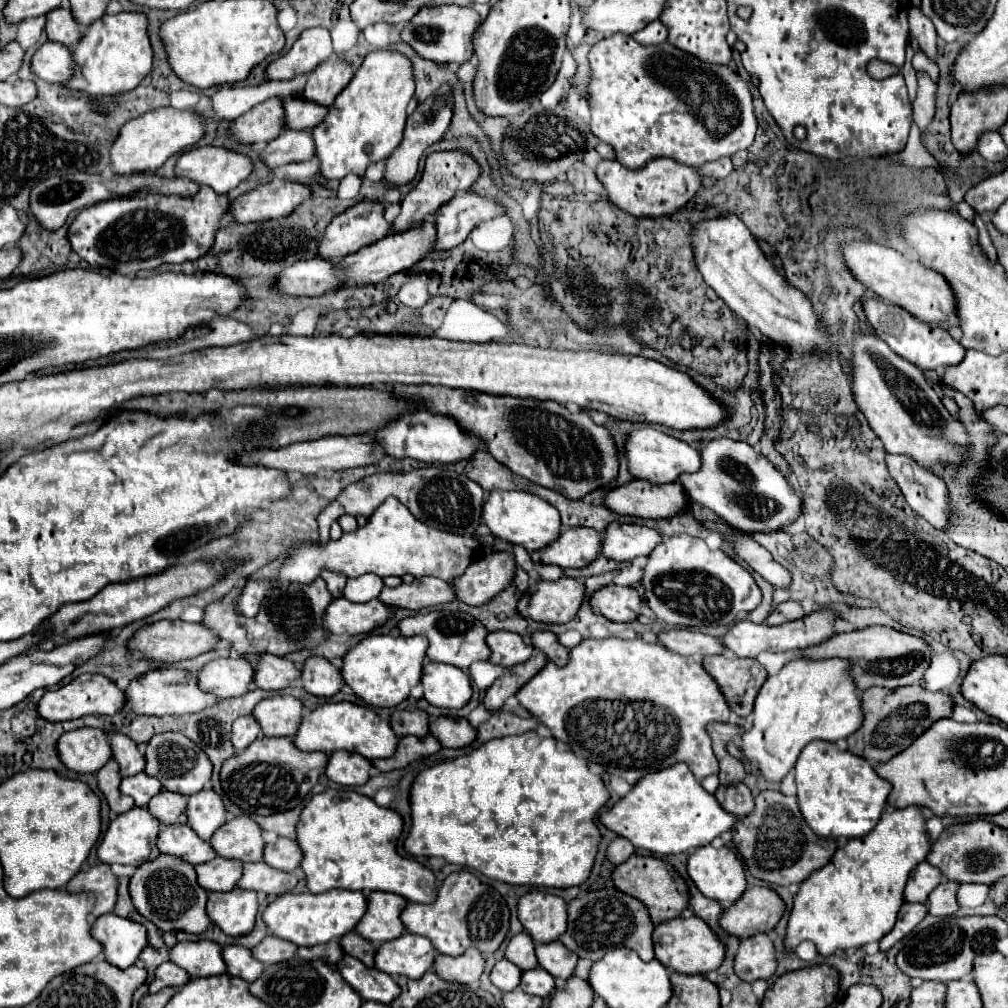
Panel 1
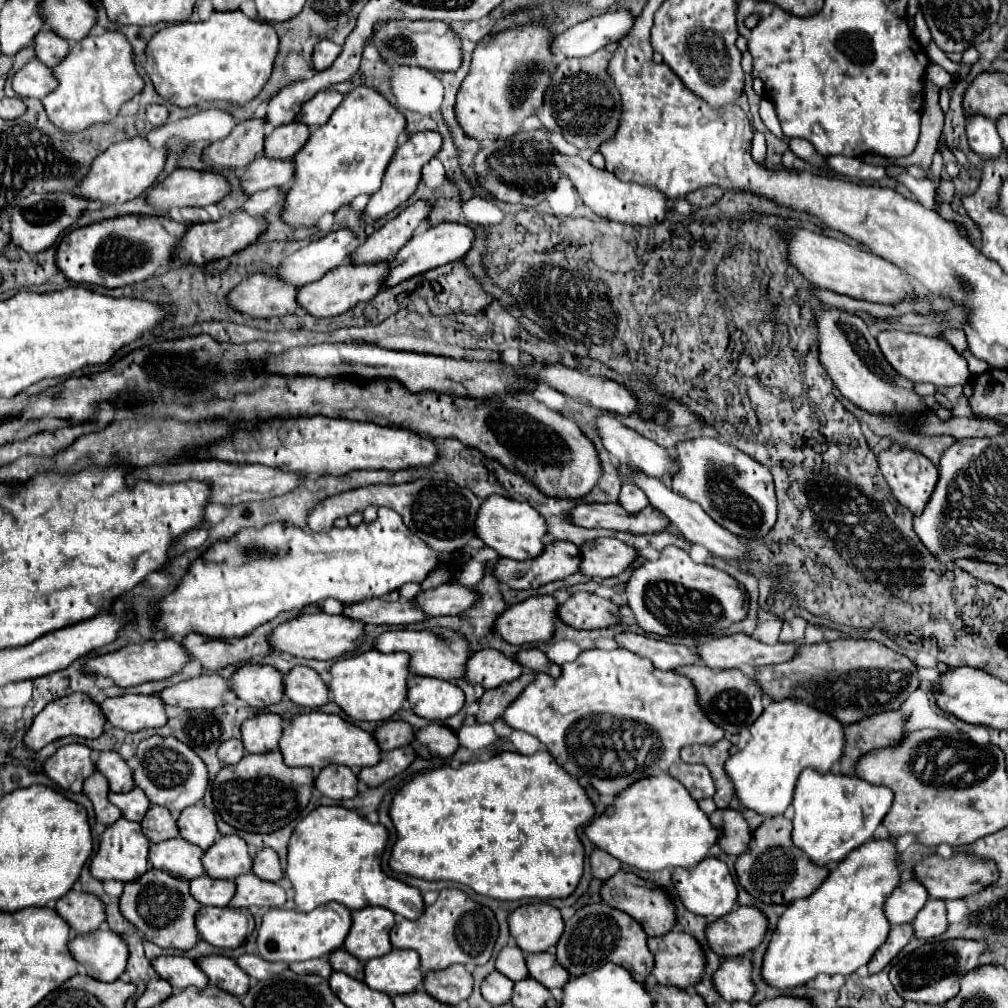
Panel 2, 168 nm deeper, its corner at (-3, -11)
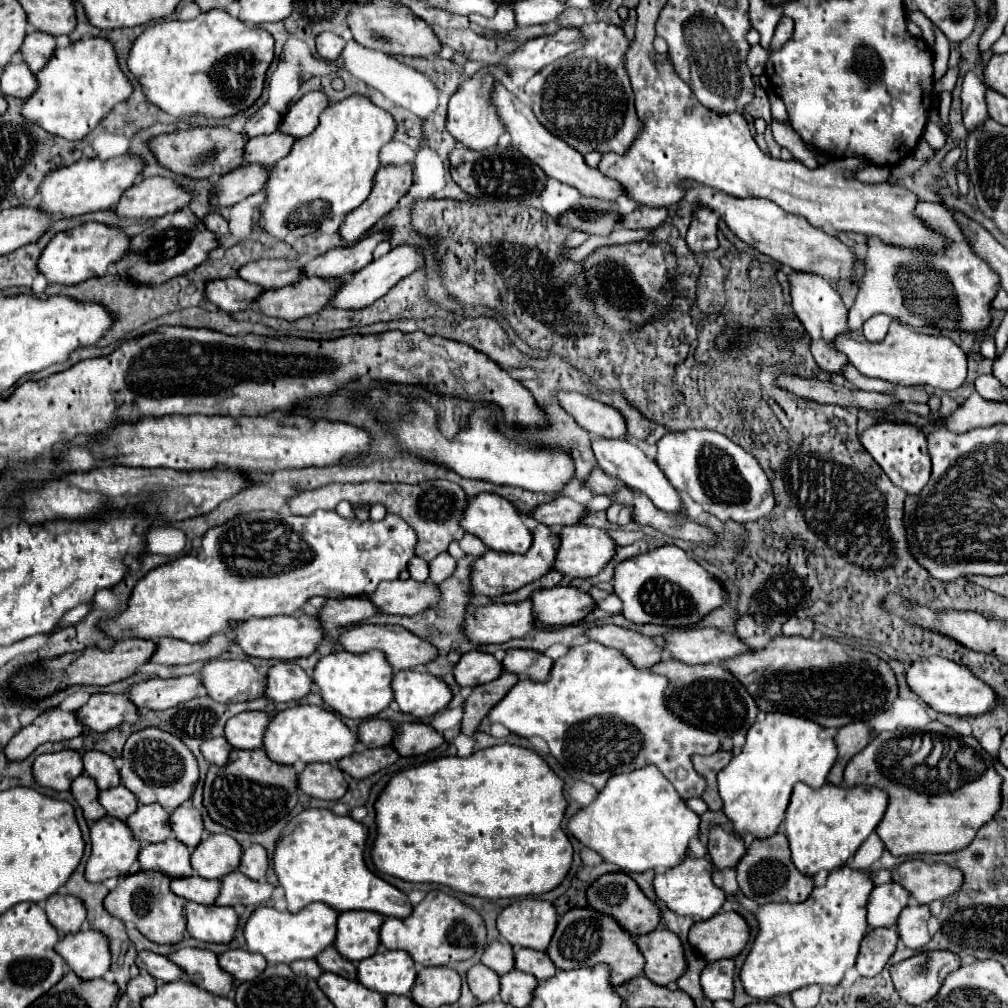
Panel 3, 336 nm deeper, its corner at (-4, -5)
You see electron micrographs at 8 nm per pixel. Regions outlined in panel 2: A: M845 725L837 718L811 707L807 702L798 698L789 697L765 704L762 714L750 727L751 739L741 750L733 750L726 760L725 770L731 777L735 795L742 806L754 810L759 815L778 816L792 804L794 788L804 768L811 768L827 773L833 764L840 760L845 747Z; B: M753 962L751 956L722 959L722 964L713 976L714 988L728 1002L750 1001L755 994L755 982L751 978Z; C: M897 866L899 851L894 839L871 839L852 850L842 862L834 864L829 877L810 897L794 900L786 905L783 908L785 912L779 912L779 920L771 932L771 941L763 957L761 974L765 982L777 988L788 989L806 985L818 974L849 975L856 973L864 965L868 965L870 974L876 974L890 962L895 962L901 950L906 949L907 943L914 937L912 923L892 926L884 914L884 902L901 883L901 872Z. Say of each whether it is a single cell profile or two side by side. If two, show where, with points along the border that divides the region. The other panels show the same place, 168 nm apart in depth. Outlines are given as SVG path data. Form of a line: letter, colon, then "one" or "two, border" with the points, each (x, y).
A: one
B: one
C: two, border (892, 926), (886, 939), (867, 962), (868, 964)

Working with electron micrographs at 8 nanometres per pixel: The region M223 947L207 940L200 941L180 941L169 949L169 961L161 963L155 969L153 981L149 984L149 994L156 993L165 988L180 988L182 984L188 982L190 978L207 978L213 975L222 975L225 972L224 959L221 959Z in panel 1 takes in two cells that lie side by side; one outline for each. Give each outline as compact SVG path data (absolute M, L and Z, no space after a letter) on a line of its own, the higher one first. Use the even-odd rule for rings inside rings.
M207 940L180 941L169 949L169 960L180 967L181 970L191 975L191 978L207 978L213 975L222 975L225 972L224 959L221 959L223 947Z
M165 961L155 969L155 976L153 981L149 984L149 994L156 993L165 988L180 988L182 984L188 982L191 975L181 970L180 967L175 966L172 961Z

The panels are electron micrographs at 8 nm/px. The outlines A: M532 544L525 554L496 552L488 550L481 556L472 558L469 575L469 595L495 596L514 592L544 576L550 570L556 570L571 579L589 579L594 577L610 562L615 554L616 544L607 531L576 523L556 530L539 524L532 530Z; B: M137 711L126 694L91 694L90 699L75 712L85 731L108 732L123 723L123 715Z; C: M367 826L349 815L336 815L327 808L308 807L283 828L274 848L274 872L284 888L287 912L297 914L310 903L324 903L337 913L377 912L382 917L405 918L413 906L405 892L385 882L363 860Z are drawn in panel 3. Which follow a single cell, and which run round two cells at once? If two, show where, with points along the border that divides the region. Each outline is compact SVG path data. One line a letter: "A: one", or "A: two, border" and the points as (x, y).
A: two, border (558, 530), (560, 543), (552, 566), (553, 569)
B: one
C: one

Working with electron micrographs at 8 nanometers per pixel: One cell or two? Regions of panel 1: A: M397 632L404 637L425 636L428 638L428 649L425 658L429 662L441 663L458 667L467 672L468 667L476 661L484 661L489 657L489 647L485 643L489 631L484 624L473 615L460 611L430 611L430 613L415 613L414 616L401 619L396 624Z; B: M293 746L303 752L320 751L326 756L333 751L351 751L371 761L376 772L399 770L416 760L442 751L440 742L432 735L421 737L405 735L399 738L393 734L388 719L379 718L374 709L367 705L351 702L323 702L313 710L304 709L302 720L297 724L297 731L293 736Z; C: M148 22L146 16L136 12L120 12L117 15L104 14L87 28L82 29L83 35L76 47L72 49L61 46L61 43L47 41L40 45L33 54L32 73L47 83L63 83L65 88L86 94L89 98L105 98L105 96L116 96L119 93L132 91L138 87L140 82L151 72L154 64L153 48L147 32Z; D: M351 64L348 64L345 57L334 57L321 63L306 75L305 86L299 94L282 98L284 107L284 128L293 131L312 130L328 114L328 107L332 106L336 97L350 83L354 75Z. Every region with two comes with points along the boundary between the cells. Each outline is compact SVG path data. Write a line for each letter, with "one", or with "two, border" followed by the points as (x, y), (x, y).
A: one
B: two, border (399, 738), (390, 755), (370, 760)
C: two, border (72, 49), (72, 74), (63, 83)
D: two, border (298, 94), (308, 101), (318, 103), (327, 108)

